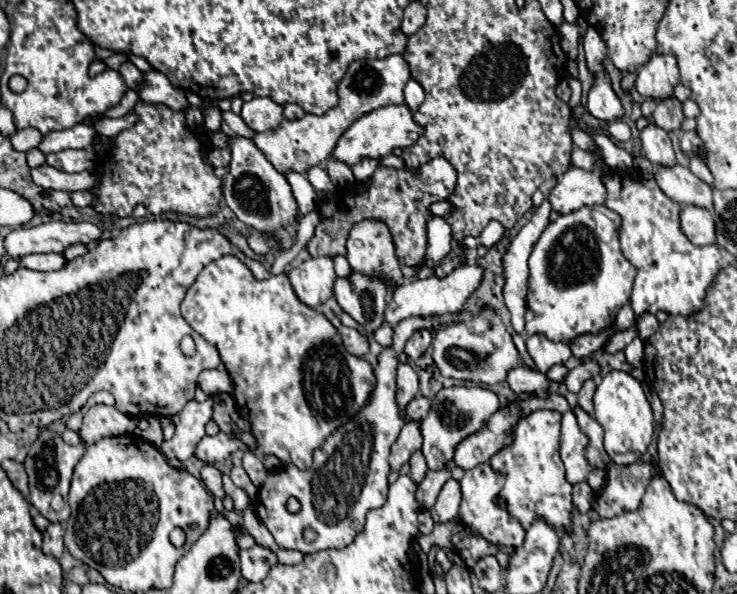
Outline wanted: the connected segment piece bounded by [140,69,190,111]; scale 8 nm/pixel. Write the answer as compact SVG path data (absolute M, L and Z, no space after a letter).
M150 71L144 75L144 87L140 91L140 101L144 103L162 103L172 111L188 111L190 103L182 89L172 87L166 75L160 71Z

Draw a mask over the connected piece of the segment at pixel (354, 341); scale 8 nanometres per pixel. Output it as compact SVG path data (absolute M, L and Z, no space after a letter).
M340 327L338 329L342 339L344 339L344 347L352 353L352 355L358 355L358 357L364 357L368 353L368 337L356 329L350 329L350 327Z

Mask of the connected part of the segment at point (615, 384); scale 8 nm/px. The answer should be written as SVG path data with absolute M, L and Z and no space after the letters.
M610 371L600 379L594 391L594 419L604 429L604 449L608 455L638 451L644 453L654 435L654 417L650 403L638 379L626 371Z

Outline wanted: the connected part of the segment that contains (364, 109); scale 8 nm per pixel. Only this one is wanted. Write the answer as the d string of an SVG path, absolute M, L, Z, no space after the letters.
M392 55L376 61L354 61L338 85L338 97L340 97L338 107L330 109L326 115L320 117L306 113L302 119L290 123L286 123L284 119L276 129L266 133L256 133L250 141L254 141L254 145L280 173L288 173L288 171L306 173L310 167L322 165L330 157L344 129L348 129L348 125L352 125L358 117L378 107L402 105L404 103L402 91L408 79L410 79L410 69L402 55Z

